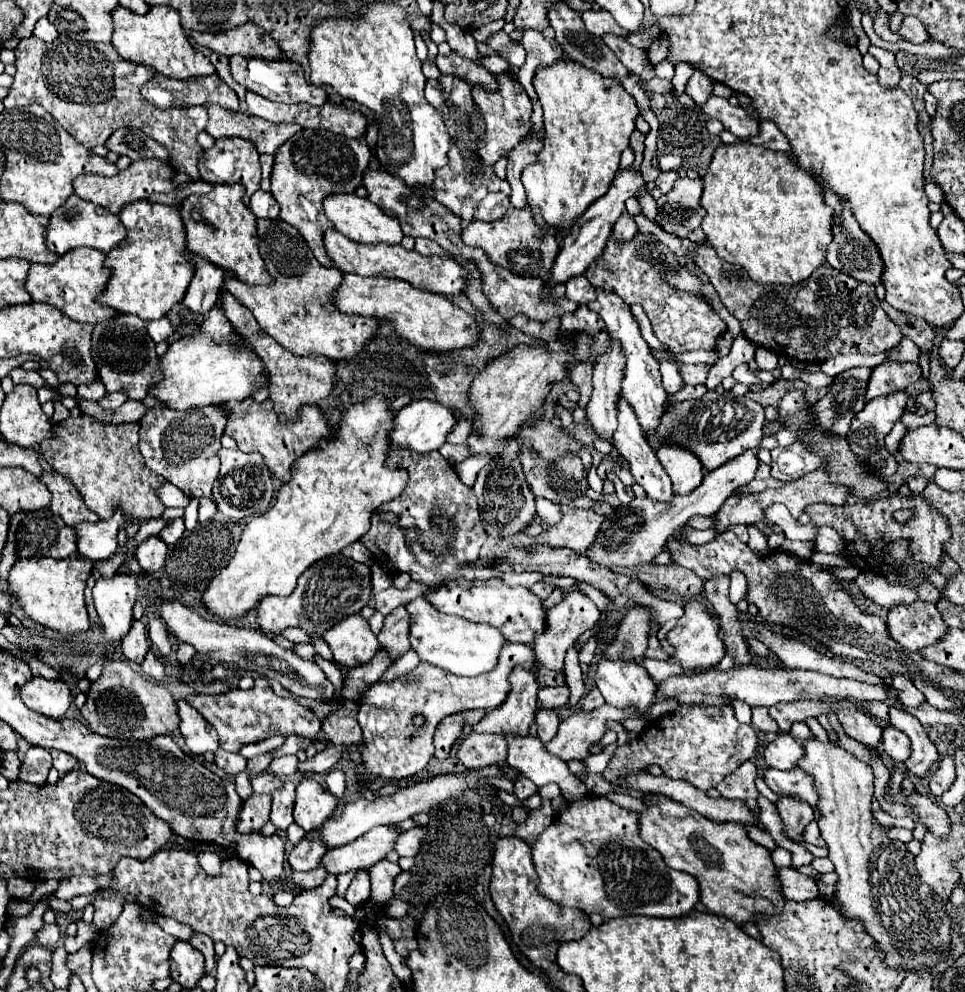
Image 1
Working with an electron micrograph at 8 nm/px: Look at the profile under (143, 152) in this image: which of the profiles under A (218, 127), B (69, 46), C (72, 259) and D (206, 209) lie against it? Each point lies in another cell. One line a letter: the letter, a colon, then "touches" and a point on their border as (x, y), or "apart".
A: apart
B: touches (145, 132)
C: apart
D: apart

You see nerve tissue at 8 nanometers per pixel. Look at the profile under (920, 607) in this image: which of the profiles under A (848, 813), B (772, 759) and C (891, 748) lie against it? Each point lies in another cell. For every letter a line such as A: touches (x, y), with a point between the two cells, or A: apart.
A: apart
B: apart
C: apart

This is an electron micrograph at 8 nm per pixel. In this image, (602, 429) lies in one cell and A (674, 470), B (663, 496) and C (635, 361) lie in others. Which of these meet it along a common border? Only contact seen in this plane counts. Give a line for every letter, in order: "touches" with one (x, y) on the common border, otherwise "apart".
A: apart
B: touches (617, 419)
C: touches (622, 355)

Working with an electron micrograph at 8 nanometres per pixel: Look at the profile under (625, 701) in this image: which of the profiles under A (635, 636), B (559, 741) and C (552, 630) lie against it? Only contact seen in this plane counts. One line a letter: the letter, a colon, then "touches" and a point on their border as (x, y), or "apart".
A: touches (618, 659)
B: touches (624, 709)
C: apart

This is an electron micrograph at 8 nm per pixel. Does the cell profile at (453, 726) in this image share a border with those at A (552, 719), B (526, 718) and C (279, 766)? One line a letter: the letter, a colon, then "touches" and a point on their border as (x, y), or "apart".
A: apart
B: touches (481, 719)
C: apart

